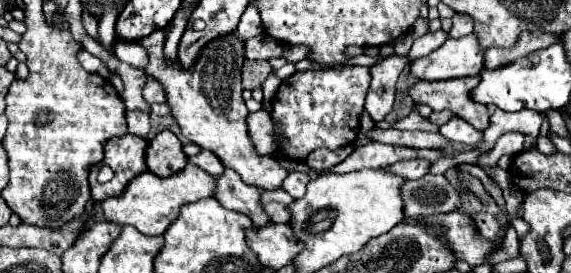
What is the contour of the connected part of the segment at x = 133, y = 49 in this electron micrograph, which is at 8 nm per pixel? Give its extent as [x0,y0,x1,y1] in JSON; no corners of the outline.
[113,41,147,69]

